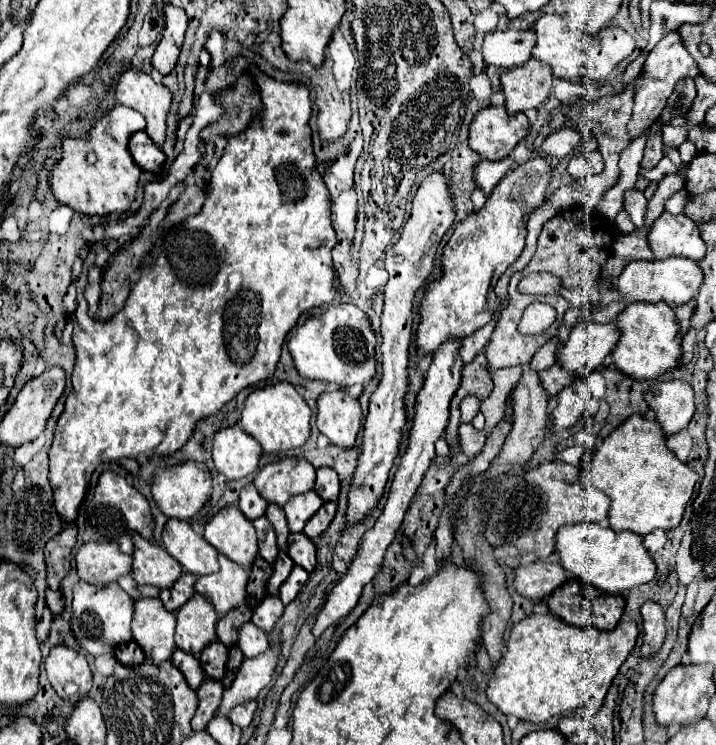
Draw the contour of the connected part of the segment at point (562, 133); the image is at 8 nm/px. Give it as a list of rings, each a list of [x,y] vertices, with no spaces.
[[[561,128],[551,132],[541,148],[533,150],[533,154],[545,156],[545,158],[563,158],[571,154],[581,144],[581,130],[579,128]]]

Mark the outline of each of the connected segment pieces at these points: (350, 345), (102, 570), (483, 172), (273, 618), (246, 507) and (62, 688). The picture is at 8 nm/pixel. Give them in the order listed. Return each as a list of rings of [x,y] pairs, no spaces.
[[[353,304],[329,306],[319,316],[311,316],[289,340],[289,352],[295,368],[303,378],[321,380],[347,388],[353,384],[369,384],[375,378],[375,334],[363,310]]]
[[[111,542],[83,544],[75,562],[79,578],[95,586],[105,586],[131,572],[131,556],[119,552],[119,546]]]
[[[503,158],[499,162],[491,162],[491,160],[481,160],[475,168],[475,184],[485,190],[487,194],[499,184],[499,180],[517,166],[517,162],[513,158]]]
[[[267,594],[259,606],[253,610],[253,618],[251,622],[259,628],[263,628],[265,632],[271,632],[271,628],[275,626],[275,622],[279,620],[279,616],[283,614],[283,604],[279,600],[279,596],[271,596]]]
[[[247,484],[247,486],[241,490],[239,508],[241,508],[241,512],[243,512],[249,520],[255,520],[255,518],[259,518],[259,516],[265,514],[267,502],[259,496],[259,492],[255,490],[253,484]]]
[[[63,644],[51,648],[45,660],[45,670],[51,686],[63,700],[67,698],[71,704],[75,704],[79,698],[89,694],[93,678],[91,668],[85,656],[73,648],[67,648]]]

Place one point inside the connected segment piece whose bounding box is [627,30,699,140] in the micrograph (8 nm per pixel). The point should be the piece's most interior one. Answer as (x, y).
(669, 62)

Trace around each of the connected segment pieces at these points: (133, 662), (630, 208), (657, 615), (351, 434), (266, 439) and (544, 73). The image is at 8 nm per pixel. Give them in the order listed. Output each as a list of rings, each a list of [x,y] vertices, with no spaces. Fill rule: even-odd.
[[[131,640],[131,642],[115,648],[115,658],[125,666],[139,666],[145,660],[145,654],[139,648],[139,644],[135,644],[135,640]]]
[[[635,188],[633,190],[627,190],[625,196],[623,196],[623,208],[629,212],[633,224],[637,228],[641,228],[643,226],[643,216],[647,212],[647,200],[645,200],[643,192],[639,192]]]
[[[645,602],[641,608],[643,618],[643,644],[639,654],[653,656],[665,638],[665,610],[657,602]]]
[[[347,390],[323,392],[317,398],[317,428],[335,446],[351,448],[361,426],[359,400],[349,396]]]
[[[277,382],[259,390],[253,390],[245,398],[243,414],[241,414],[241,428],[251,434],[265,452],[287,452],[293,448],[299,448],[309,438],[309,418],[311,410],[303,396],[295,390],[289,382]]]
[[[531,58],[523,66],[511,68],[501,74],[501,90],[505,94],[505,106],[509,114],[539,108],[551,92],[553,74],[551,68]]]

